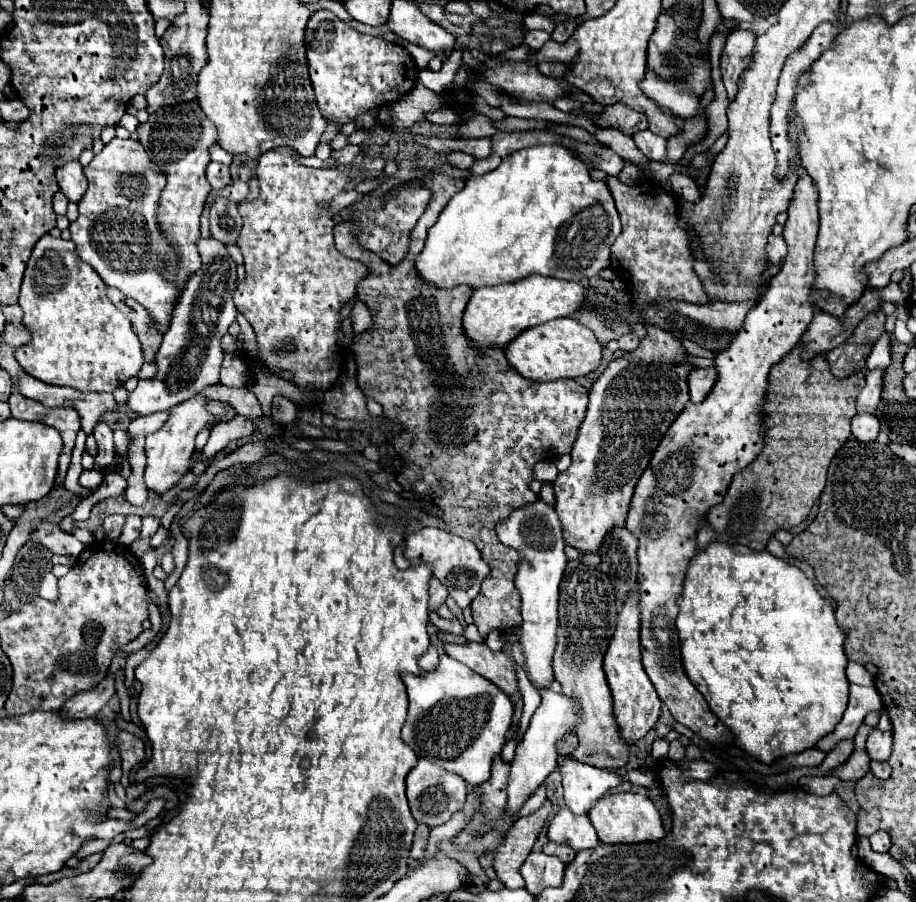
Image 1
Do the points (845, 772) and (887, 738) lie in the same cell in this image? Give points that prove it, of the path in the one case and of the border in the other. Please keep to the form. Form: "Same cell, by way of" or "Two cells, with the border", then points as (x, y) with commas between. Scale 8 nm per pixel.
Two cells, with the border (872, 728), (872, 731), (869, 733), (869, 736), (866, 740), (866, 750), (869, 754), (869, 757), (872, 760)

